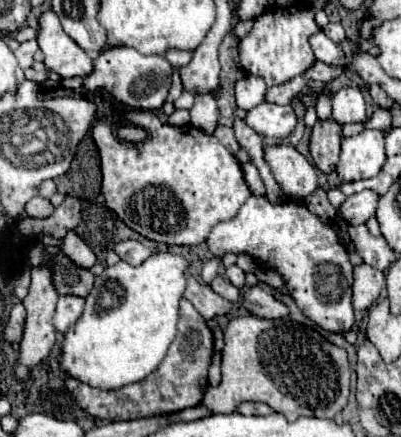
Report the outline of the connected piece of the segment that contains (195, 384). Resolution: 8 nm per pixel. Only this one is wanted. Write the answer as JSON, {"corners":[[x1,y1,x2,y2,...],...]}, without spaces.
{"corners":[[183,299,181,309,179,309,177,337,171,343,163,363,149,377,133,385,125,385,117,391,95,389,73,377,65,379,65,387,69,389,77,405,97,419,127,421,127,419,165,415,165,413,183,411,187,407,195,407,201,403,203,393,207,389,207,371,211,365,211,357,213,357,213,335,205,319,199,315,199,311,187,299]]}

